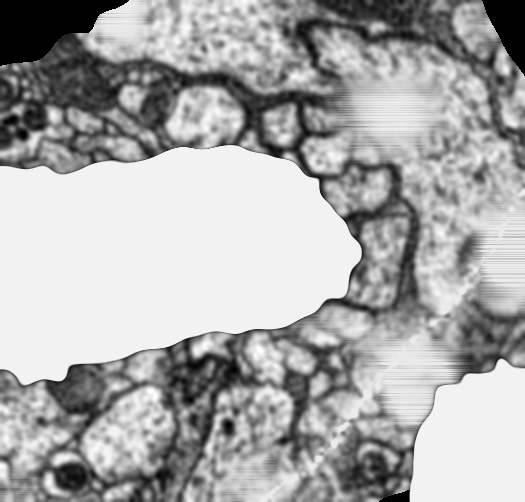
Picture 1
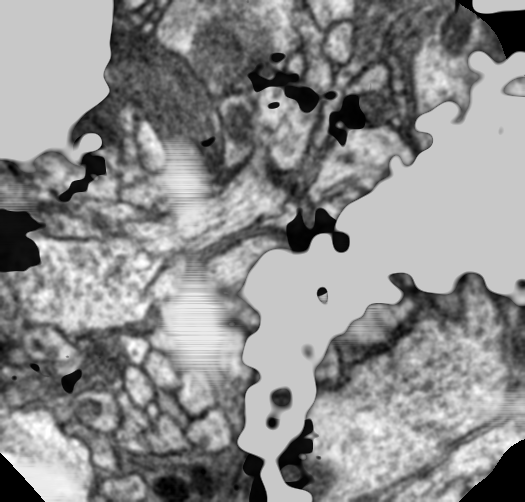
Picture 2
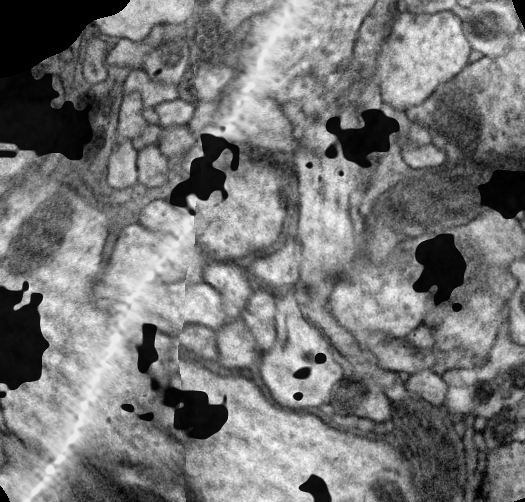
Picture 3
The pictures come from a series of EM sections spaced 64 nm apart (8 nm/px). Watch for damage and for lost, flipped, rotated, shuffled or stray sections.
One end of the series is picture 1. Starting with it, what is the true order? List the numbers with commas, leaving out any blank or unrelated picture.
1, 3, 2

